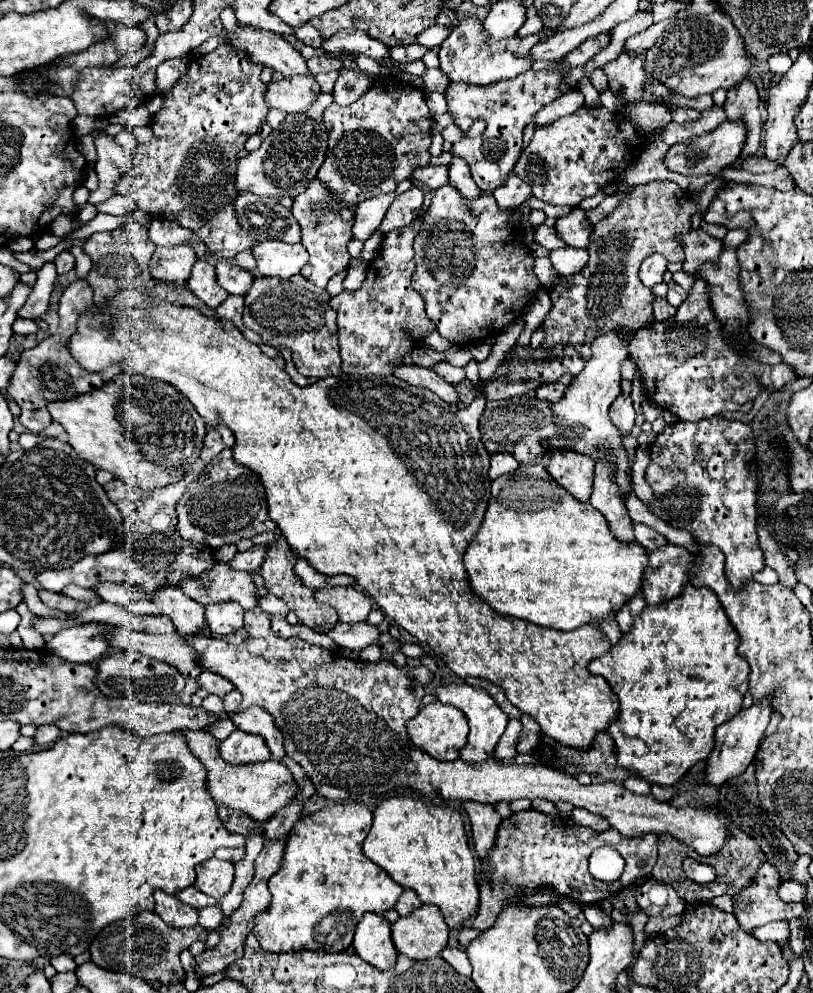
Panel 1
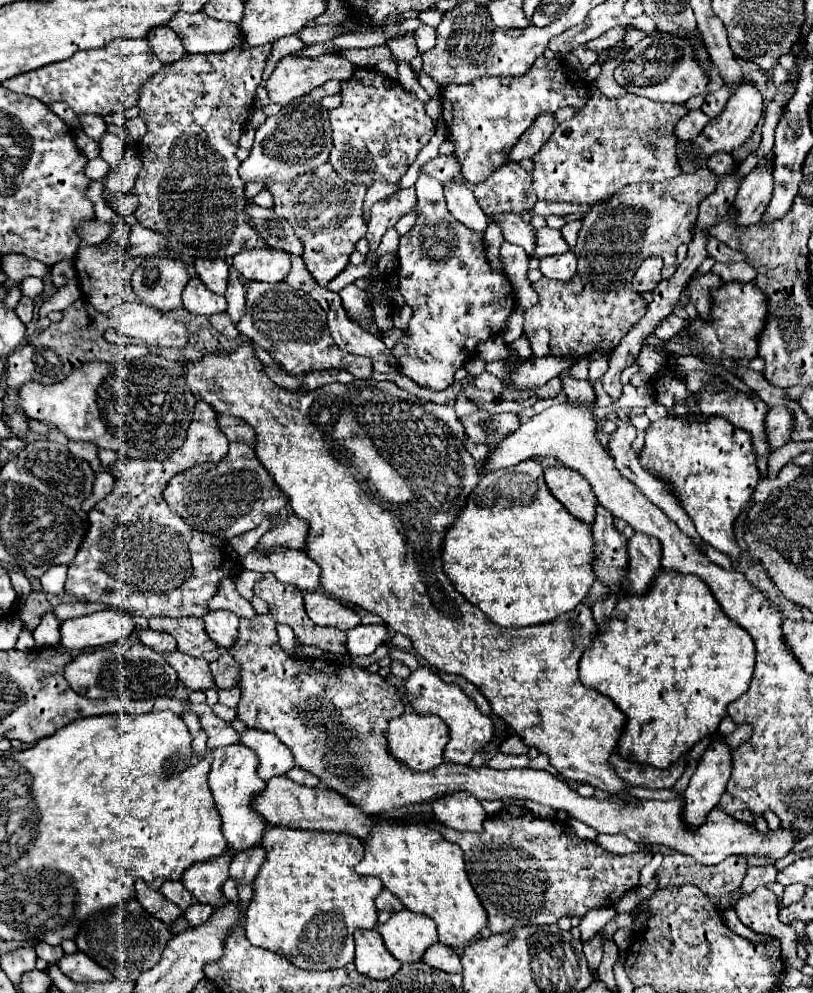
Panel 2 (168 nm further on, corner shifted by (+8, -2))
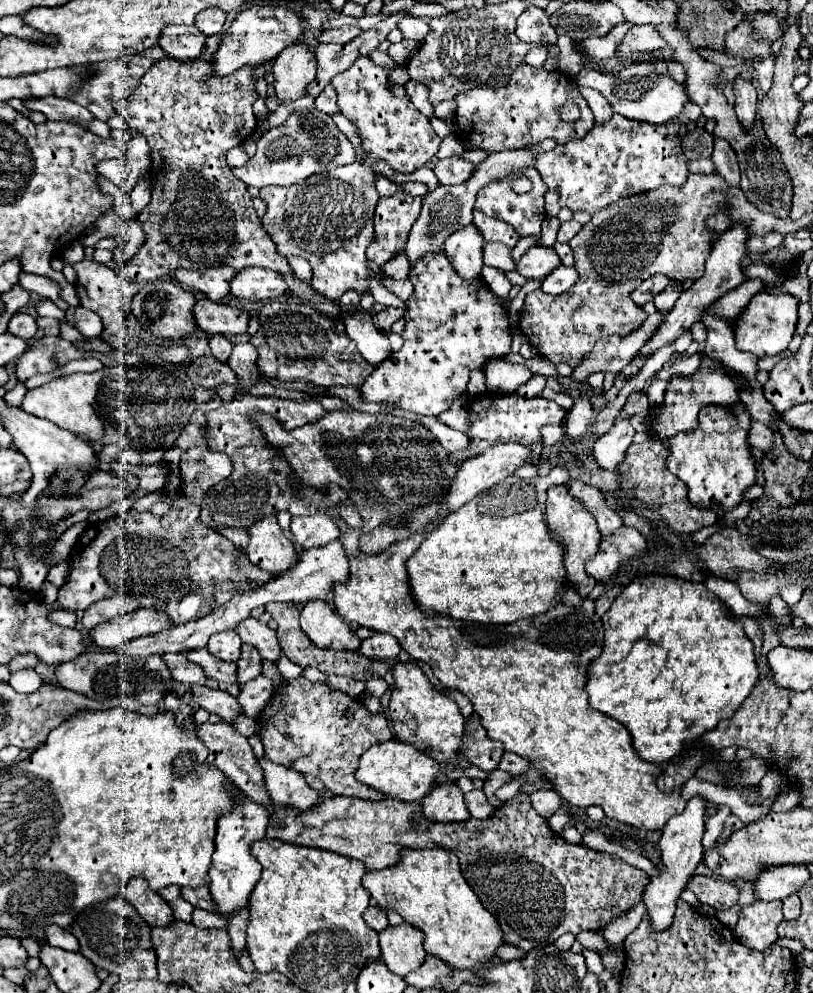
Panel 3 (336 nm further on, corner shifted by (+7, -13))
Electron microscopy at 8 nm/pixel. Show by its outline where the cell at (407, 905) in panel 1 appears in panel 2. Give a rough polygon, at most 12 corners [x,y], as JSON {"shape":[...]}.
{"shape":[[381,890],[375,898],[379,912],[397,912],[403,904],[389,892]]}

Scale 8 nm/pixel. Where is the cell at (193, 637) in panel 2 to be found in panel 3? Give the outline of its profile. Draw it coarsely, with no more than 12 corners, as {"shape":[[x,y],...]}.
{"shape":[[190,649],[188,661],[208,677],[236,683],[236,663],[224,663],[208,649]]}

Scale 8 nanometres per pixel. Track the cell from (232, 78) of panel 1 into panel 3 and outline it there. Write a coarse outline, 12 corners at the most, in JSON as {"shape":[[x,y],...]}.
{"shape":[[156,61],[116,111],[152,149],[142,249],[120,275],[268,267],[226,153],[256,129],[252,69]]}

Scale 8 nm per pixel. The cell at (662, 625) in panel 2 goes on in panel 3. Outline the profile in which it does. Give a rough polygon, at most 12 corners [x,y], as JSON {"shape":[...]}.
{"shape":[[634,579],[590,707],[668,763],[758,679],[704,583]]}

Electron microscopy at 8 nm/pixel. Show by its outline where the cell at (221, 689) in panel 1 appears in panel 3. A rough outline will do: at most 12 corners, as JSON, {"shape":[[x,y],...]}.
{"shape":[[244,643],[238,665],[238,685],[260,675],[262,657]]}

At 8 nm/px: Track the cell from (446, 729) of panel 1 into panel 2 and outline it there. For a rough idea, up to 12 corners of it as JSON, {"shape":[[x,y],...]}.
{"shape":[[403,714],[389,722],[387,750],[425,772],[443,762],[439,718]]}

